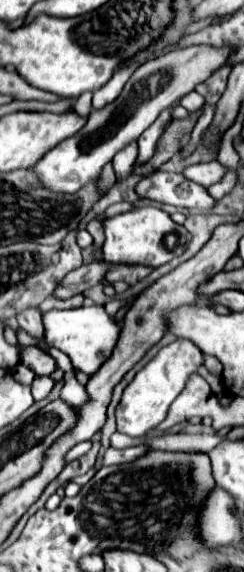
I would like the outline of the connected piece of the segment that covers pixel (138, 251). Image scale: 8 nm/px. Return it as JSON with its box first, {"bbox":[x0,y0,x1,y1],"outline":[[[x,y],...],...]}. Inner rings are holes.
{"bbox":[102,206,190,268],"outline":[[[138,206],[132,212],[118,214],[114,218],[108,218],[104,222],[106,242],[102,246],[104,250],[104,262],[108,264],[142,264],[150,268],[158,268],[172,258],[180,256],[186,250],[186,244],[190,242],[190,232],[172,222],[172,218],[154,206]]]}

